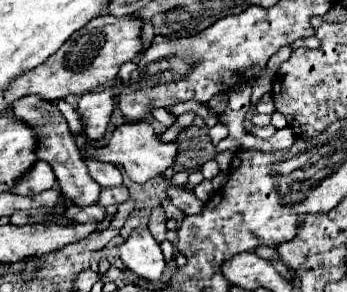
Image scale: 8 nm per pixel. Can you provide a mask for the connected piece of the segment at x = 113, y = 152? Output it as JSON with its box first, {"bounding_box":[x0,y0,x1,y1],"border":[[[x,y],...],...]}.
{"bounding_box":[86,122,178,184],"border":[[[132,122],[132,124],[122,124],[114,130],[112,140],[108,146],[104,148],[86,148],[86,156],[88,158],[96,158],[100,162],[112,162],[112,164],[120,164],[124,168],[124,172],[130,176],[132,182],[144,184],[154,176],[164,174],[164,170],[168,166],[172,166],[172,162],[176,160],[178,154],[178,146],[176,142],[162,142],[158,138],[158,134],[154,132],[154,128],[148,122]]]}

